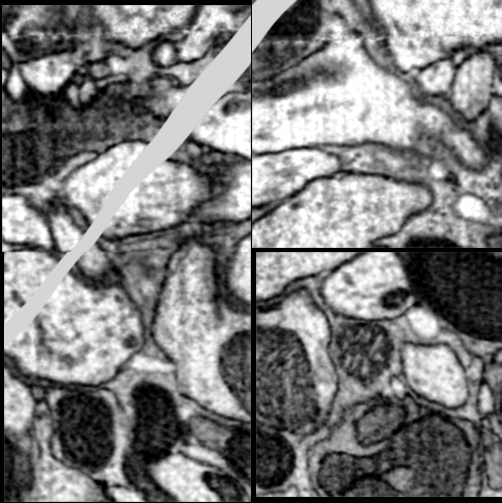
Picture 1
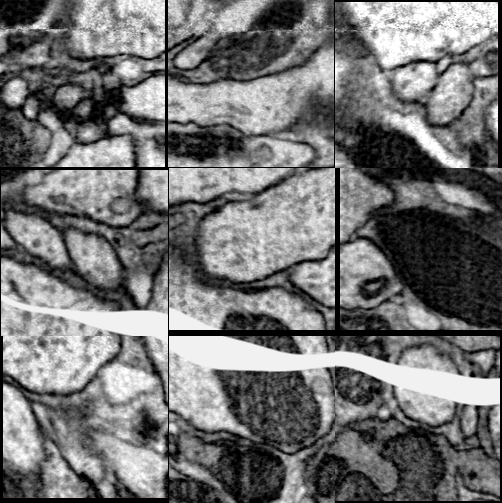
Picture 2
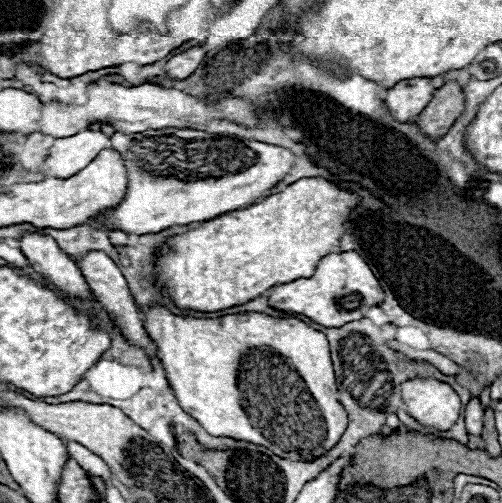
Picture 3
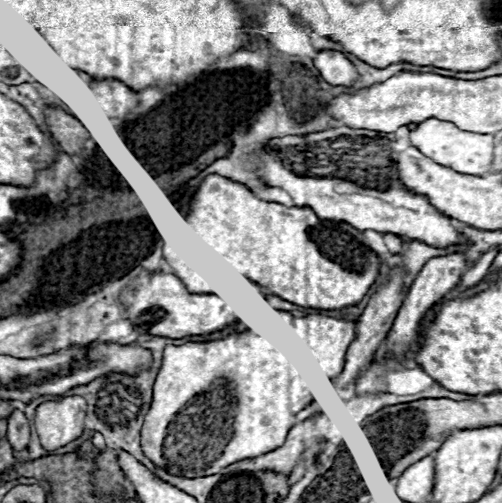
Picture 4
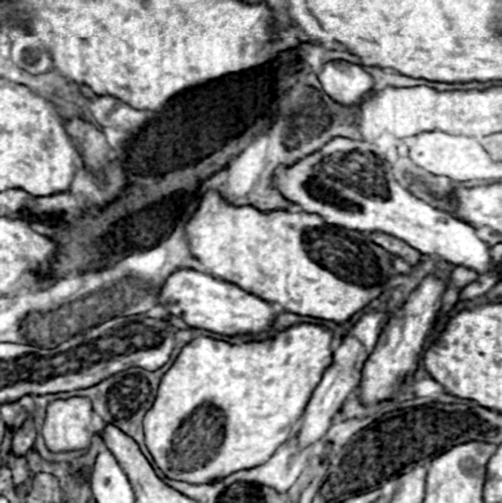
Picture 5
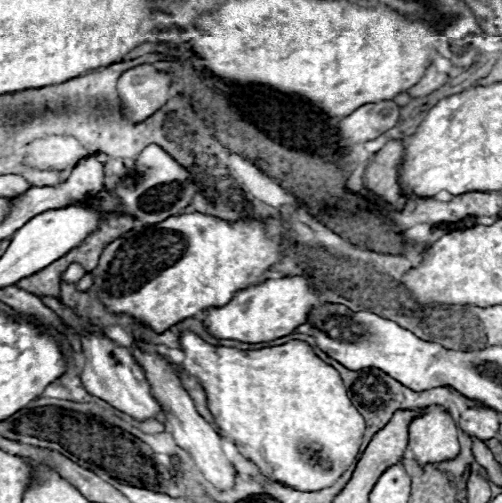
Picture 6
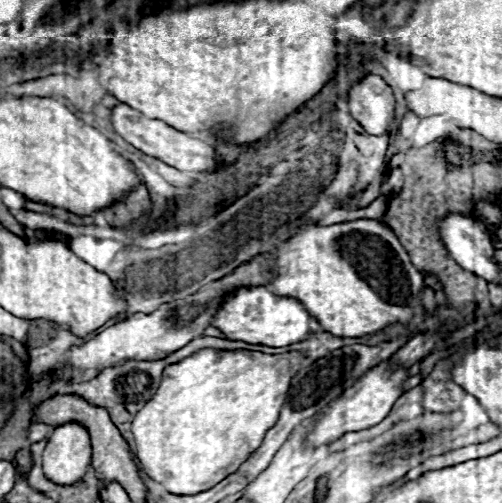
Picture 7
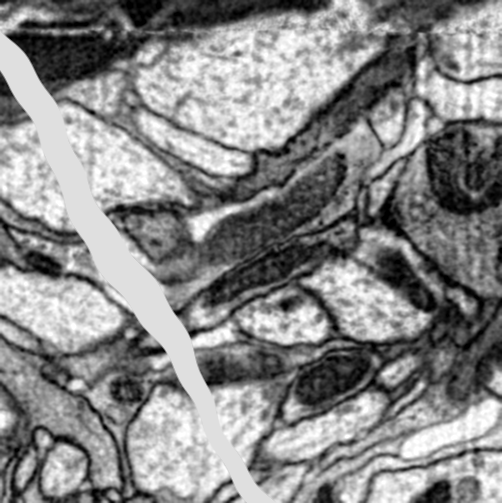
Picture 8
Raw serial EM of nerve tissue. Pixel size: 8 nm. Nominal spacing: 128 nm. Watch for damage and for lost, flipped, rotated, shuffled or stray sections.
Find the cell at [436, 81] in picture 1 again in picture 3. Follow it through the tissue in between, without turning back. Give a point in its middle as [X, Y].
[410, 96]

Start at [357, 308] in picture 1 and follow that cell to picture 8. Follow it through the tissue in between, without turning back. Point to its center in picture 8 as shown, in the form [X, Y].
[290, 316]

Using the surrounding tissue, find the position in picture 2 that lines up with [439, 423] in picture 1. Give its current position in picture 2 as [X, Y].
[422, 430]

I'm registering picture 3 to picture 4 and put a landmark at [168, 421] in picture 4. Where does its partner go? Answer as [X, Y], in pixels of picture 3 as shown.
[324, 414]

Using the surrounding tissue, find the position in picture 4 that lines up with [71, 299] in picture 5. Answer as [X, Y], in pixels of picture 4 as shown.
[57, 310]

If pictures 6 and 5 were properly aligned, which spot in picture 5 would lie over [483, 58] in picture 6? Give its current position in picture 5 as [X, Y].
[18, 58]

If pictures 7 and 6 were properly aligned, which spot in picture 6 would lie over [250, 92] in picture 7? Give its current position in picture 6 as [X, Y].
[251, 92]

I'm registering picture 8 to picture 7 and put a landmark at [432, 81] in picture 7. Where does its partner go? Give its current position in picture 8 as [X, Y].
[437, 77]

